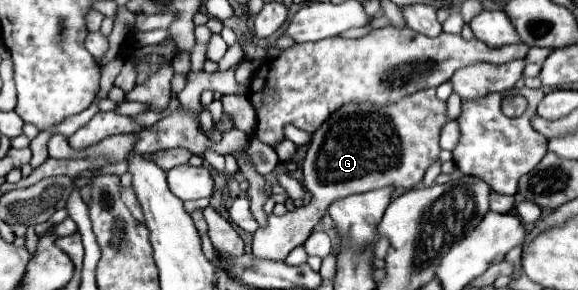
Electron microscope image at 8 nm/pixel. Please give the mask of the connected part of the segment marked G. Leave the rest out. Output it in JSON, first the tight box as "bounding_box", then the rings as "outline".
{"bounding_box":[253,89,451,261],"outline":[[[435,89],[417,91],[409,97],[399,99],[397,103],[389,103],[389,105],[373,105],[369,101],[341,105],[311,135],[311,143],[307,147],[307,157],[303,161],[303,185],[311,193],[311,203],[305,207],[297,207],[295,211],[287,211],[282,216],[269,215],[267,225],[263,229],[257,229],[257,233],[253,235],[253,255],[257,259],[285,261],[285,257],[295,247],[305,243],[305,239],[309,237],[313,227],[323,219],[323,215],[329,211],[329,205],[337,199],[343,199],[343,197],[349,197],[355,193],[381,189],[387,185],[393,185],[397,189],[415,187],[423,179],[427,167],[437,159],[439,133],[447,121],[451,121],[447,117],[447,103],[437,99]]]}

